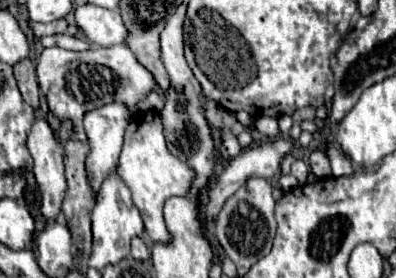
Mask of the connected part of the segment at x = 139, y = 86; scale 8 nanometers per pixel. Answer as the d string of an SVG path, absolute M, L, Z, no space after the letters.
M126 44L110 48L92 46L92 50L86 52L70 52L56 46L44 48L36 64L36 76L40 90L46 94L50 112L60 120L72 122L110 102L122 102L134 116L138 112L138 102L144 100L156 86L152 72L136 60Z

